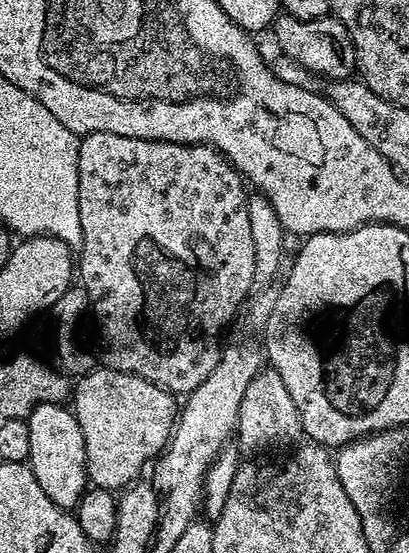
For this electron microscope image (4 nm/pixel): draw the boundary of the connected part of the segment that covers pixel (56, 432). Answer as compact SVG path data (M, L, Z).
M41 403L27 419L31 432L31 452L28 465L39 480L39 488L59 504L59 508L72 511L85 495L89 473L85 467L85 445L83 444L83 428L79 428L79 420L68 405Z

